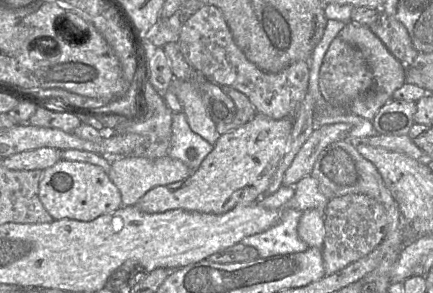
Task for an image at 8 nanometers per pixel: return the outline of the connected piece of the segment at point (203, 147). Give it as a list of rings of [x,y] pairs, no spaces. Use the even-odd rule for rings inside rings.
[[[183,111],[172,114],[172,134],[168,150],[171,158],[181,160],[194,172],[212,149],[212,144],[192,131]],[[188,149],[195,150],[194,159],[187,156]]]

